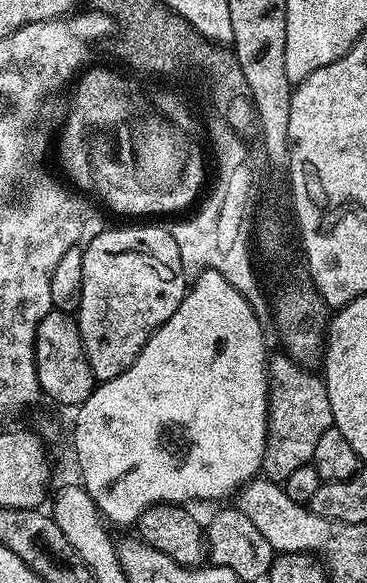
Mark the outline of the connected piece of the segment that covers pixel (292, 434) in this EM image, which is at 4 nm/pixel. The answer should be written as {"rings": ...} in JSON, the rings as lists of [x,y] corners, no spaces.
{"rings":[[[293,356],[269,358],[270,418],[266,421],[266,450],[262,460],[265,476],[284,483],[296,467],[311,464],[320,435],[333,426],[332,403],[328,403],[325,380],[306,369],[301,369]]]}

